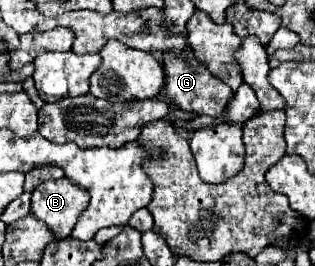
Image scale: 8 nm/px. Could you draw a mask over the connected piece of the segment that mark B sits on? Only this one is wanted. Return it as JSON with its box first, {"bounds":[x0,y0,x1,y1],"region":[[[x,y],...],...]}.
{"bounds":[30,178,90,238],"region":[[[68,178],[46,180],[32,192],[30,214],[42,220],[56,238],[68,238],[88,202],[90,194]]]}

